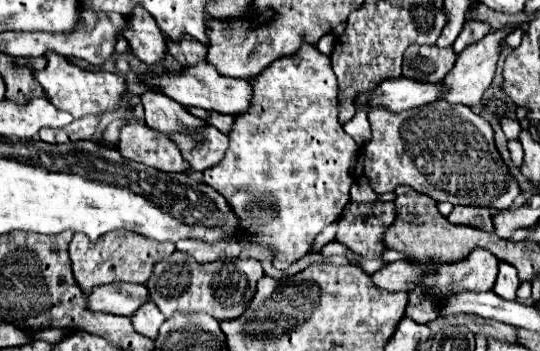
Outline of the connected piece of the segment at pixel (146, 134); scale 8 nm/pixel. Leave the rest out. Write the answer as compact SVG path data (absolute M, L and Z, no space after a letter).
M135 106L135 116L139 122L131 122L121 130L117 148L123 156L143 162L151 168L159 168L163 172L185 172L187 162L181 158L179 148L161 132L155 132L143 122L143 108Z

